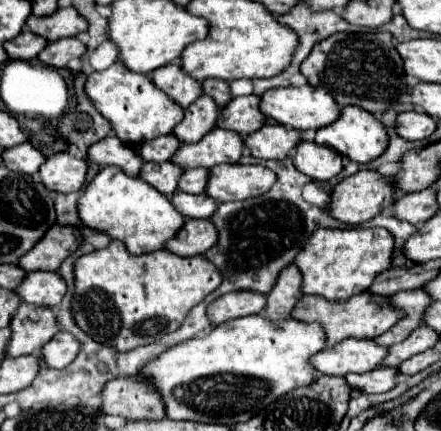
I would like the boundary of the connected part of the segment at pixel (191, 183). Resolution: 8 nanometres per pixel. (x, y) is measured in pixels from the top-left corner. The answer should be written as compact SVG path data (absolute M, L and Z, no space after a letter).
M207 168L185 170L181 180L179 180L179 190L187 192L187 194L201 194L201 192L205 192L207 178L209 178L209 170Z

